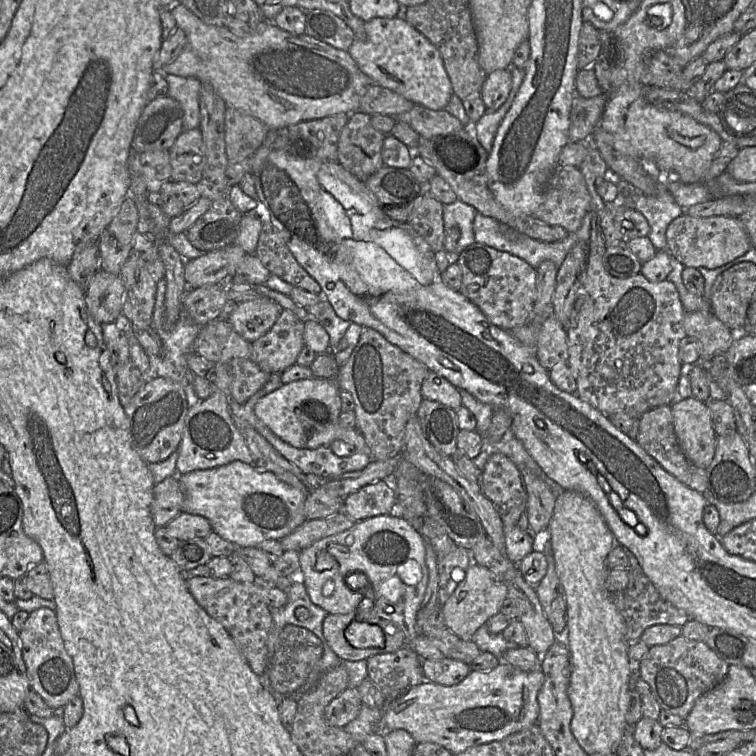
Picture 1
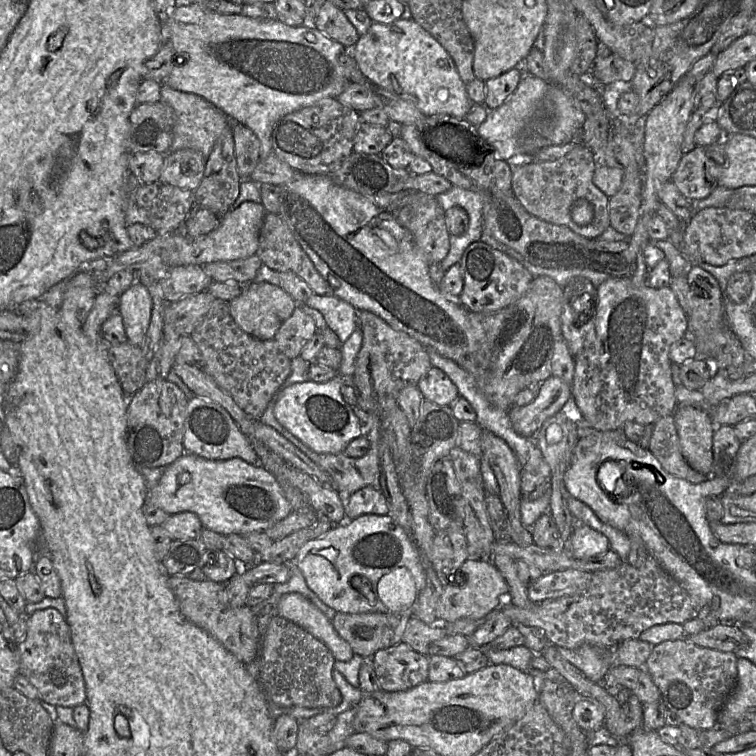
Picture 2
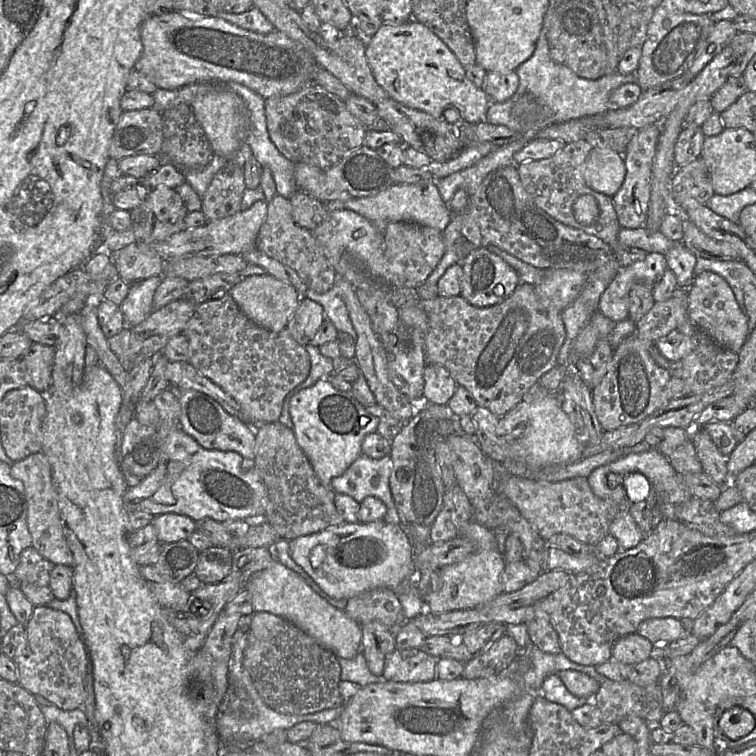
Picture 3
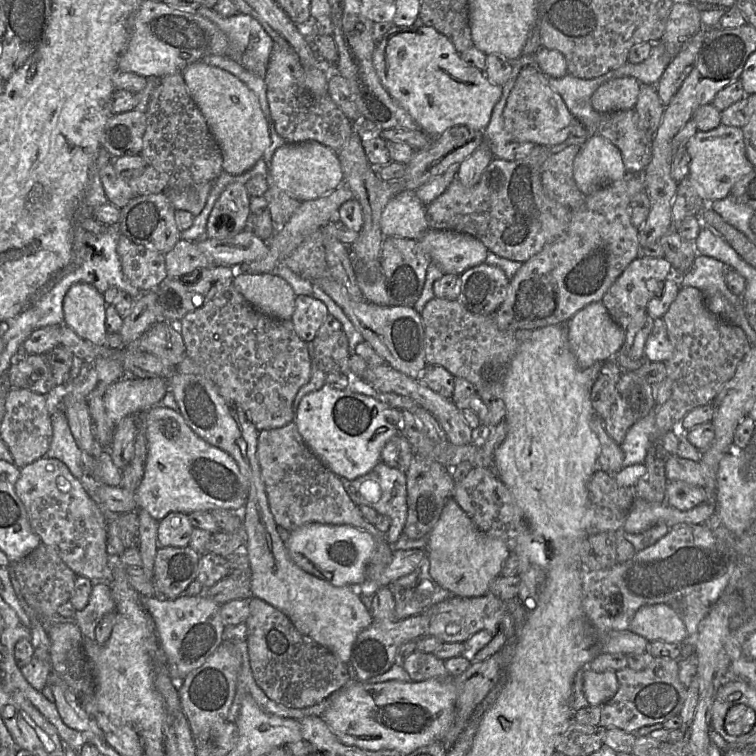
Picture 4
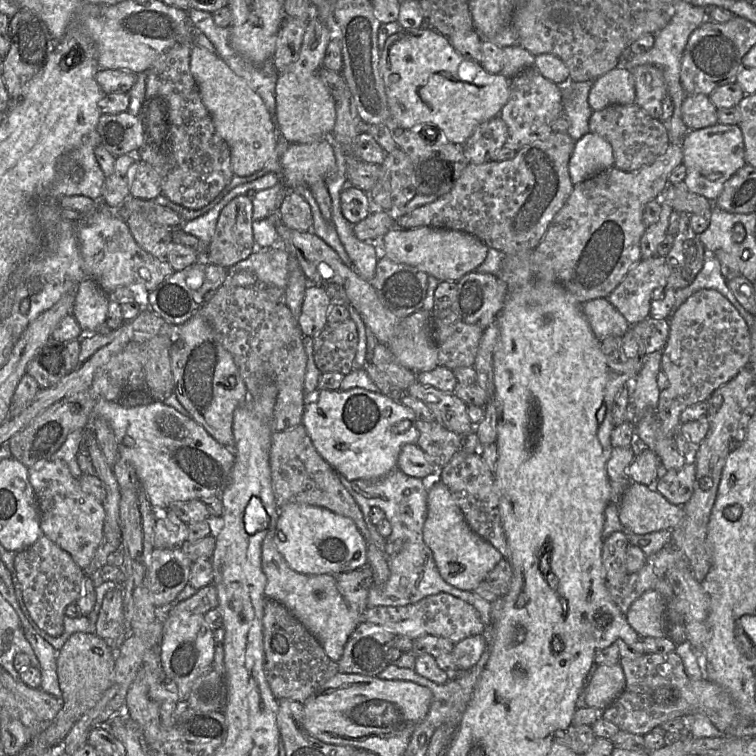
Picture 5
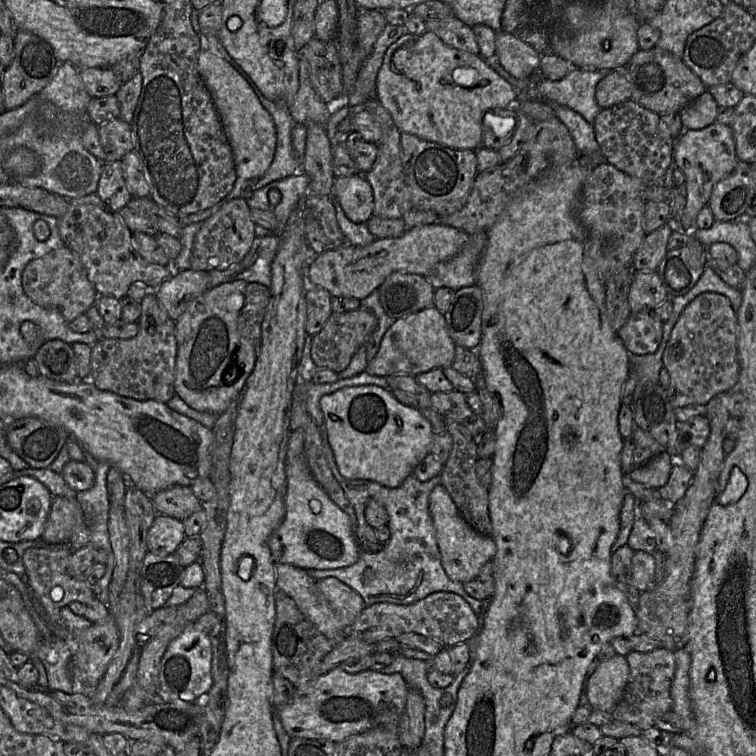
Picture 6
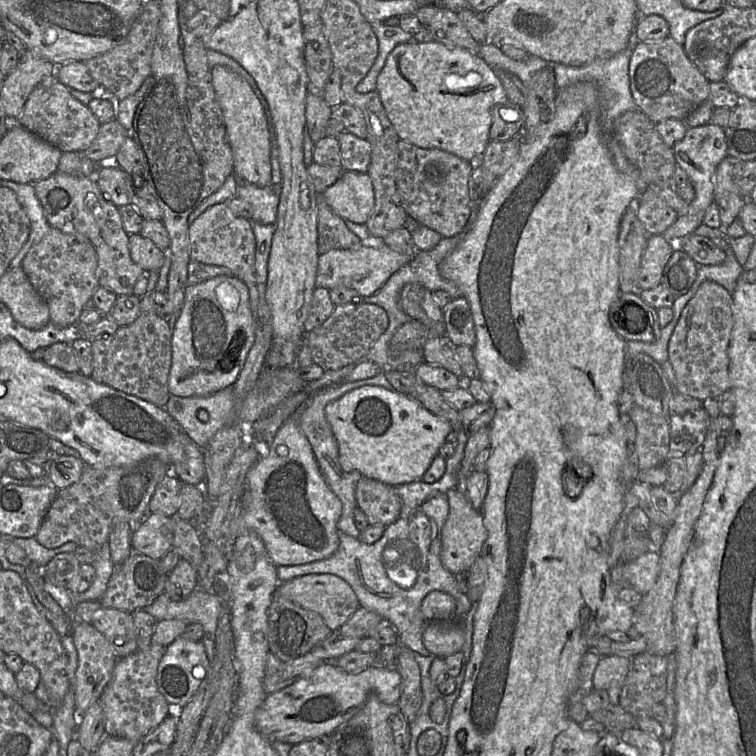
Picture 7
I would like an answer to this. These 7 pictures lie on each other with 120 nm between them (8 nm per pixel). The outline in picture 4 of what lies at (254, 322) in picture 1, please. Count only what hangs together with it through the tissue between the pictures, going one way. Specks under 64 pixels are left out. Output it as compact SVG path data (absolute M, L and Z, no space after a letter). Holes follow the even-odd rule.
M237 272L233 286L259 312L279 320L291 320L296 295L283 278L272 274Z

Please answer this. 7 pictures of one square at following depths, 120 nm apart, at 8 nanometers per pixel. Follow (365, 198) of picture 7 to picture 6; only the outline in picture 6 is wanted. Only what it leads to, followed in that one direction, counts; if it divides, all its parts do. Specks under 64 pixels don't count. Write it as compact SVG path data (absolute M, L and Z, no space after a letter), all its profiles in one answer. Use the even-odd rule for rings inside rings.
M362 174L335 178L331 197L337 199L347 218L354 223L367 223L373 216L373 189Z

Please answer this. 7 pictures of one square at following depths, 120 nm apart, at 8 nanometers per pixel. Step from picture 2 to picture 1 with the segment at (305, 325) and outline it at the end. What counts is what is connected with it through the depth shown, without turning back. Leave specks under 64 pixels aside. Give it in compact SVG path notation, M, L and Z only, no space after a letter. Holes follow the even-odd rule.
M283 309L273 327L251 343L251 360L270 374L282 373L296 364L304 347L304 322Z

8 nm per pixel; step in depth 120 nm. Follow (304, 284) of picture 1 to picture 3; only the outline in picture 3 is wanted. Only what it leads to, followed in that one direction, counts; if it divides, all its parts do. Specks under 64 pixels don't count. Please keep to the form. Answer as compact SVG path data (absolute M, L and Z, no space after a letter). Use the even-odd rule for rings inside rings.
M280 195L267 203L267 215L256 238L256 248L267 256L292 268L309 289L317 293L329 291L335 284L336 273L324 250L312 232L296 224L289 199Z

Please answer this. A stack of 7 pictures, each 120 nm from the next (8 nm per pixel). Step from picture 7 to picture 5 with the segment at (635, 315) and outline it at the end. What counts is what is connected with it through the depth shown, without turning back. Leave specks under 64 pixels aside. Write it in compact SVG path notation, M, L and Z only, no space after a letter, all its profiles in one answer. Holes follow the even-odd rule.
M648 316L636 325L630 326L635 338L643 347L645 355L663 350L669 337L668 319L655 319Z

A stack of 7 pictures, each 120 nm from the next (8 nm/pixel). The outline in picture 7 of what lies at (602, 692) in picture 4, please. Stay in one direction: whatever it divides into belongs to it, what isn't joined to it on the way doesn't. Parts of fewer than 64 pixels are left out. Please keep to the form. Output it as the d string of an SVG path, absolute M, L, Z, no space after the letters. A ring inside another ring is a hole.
M616 655L601 657L593 675L593 689L607 690L610 704L616 699L618 702L619 690L629 672L630 658Z

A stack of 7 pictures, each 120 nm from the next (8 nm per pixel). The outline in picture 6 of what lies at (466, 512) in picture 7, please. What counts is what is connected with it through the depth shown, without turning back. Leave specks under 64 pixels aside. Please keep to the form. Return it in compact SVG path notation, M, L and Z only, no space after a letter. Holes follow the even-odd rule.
M442 483L435 486L429 495L429 511L446 575L460 583L477 579L483 565L491 561L497 552L492 537L479 534L464 520Z

